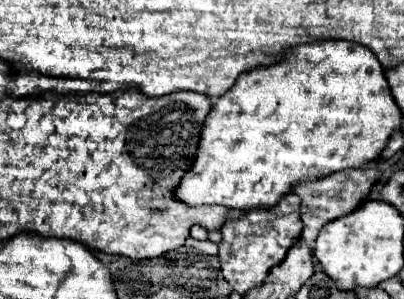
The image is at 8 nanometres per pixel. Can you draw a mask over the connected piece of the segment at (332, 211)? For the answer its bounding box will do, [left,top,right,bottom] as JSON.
[293,168,381,248]

